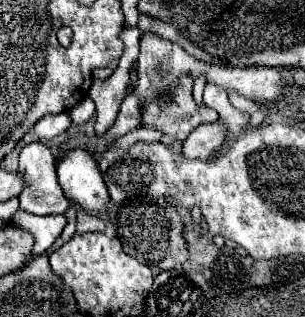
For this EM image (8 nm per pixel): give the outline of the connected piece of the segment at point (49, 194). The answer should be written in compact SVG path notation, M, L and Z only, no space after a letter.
M30 143L20 153L20 173L24 179L24 189L18 195L20 207L34 215L52 215L52 213L66 213L70 207L70 199L66 199L54 167L54 155L44 143Z

